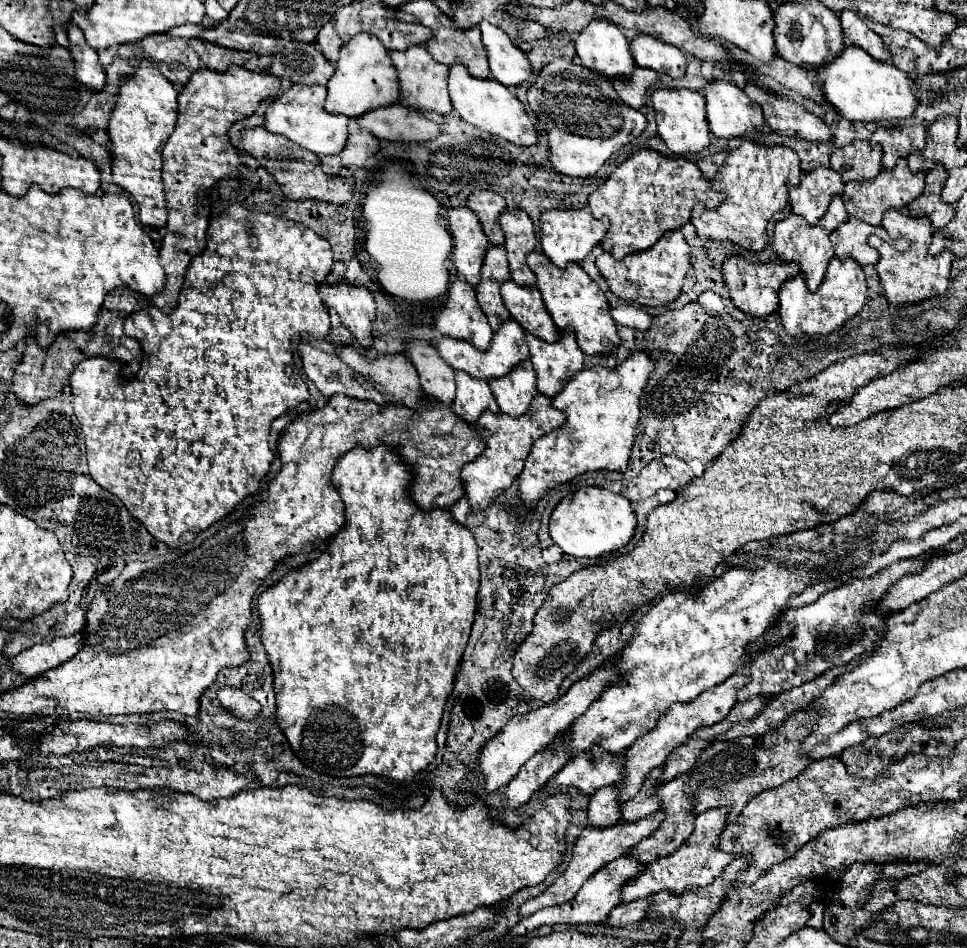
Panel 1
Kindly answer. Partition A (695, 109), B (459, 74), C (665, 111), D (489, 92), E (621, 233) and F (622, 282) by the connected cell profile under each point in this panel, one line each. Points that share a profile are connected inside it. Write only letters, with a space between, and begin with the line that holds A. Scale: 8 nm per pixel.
A C
B D
E
F

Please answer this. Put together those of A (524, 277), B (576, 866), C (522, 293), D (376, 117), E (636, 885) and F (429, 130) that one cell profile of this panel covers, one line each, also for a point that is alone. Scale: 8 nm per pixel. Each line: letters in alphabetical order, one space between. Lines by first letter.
A
B
C
D F
E

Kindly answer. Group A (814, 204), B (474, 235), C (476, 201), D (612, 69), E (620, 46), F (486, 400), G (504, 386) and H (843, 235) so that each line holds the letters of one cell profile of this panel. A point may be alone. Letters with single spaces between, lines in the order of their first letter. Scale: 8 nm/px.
A
B
C
D E
F
G
H

